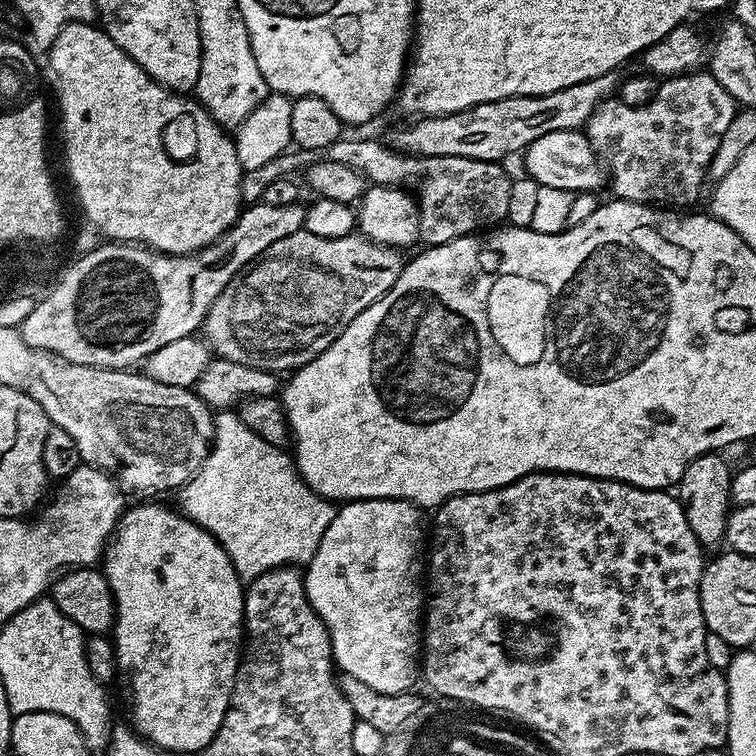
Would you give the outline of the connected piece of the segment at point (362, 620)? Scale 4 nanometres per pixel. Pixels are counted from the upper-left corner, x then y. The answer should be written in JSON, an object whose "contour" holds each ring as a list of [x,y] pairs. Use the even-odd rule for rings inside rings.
{"contour":[[[353,500],[345,503],[343,506],[337,507],[336,517],[330,522],[330,526],[326,526],[326,534],[322,534],[322,542],[318,542],[318,550],[314,554],[314,558],[309,560],[306,567],[303,569],[302,575],[304,577],[304,593],[310,602],[310,606],[317,615],[320,616],[321,622],[328,628],[328,638],[332,643],[332,659],[335,667],[339,669],[345,676],[353,676],[358,678],[358,682],[366,682],[366,686],[370,686],[370,690],[378,690],[382,694],[398,694],[399,692],[407,692],[413,687],[412,683],[418,680],[418,669],[422,664],[422,617],[426,607],[426,592],[422,587],[422,577],[426,572],[426,520],[422,517],[421,509],[412,504],[408,500]]]}

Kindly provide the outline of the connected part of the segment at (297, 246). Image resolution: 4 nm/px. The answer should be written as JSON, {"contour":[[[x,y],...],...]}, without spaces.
{"contour":[[[295,232],[267,248],[257,260],[246,265],[214,298],[202,325],[202,336],[219,359],[242,362],[277,374],[291,374],[306,366],[322,350],[326,350],[378,298],[382,298],[398,282],[406,263],[401,249],[375,244],[359,234],[342,238],[318,238],[318,234]]]}

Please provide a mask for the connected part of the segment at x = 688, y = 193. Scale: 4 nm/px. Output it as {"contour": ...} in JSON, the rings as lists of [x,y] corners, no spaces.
{"contour":[[[697,70],[661,79],[655,98],[637,108],[626,106],[619,98],[602,101],[587,122],[586,135],[610,177],[611,195],[615,199],[684,210],[703,194],[714,150],[718,150],[718,142],[722,142],[722,134],[726,134],[737,111],[735,98],[718,86],[711,71]]]}

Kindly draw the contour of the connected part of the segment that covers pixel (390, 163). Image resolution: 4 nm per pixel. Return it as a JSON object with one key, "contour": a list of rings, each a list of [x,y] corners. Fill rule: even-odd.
{"contour":[[[341,138],[334,141],[326,152],[305,148],[289,150],[284,155],[266,162],[266,166],[258,166],[258,170],[245,172],[244,180],[240,184],[240,199],[245,205],[263,201],[264,191],[266,186],[270,186],[270,182],[283,176],[291,177],[325,158],[330,162],[342,162],[342,166],[350,166],[350,170],[358,170],[364,175],[365,181],[372,184],[407,185],[409,189],[416,188],[414,199],[416,209],[420,211],[420,240],[428,246],[454,242],[463,236],[491,229],[508,219],[513,177],[507,176],[497,161],[461,156],[409,158],[405,153],[397,152],[385,143],[379,144],[376,140]]]}

